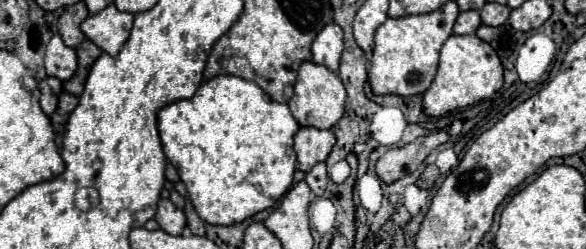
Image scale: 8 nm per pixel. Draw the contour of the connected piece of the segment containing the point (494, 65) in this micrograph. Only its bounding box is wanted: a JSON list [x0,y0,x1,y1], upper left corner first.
[422,34,502,116]

